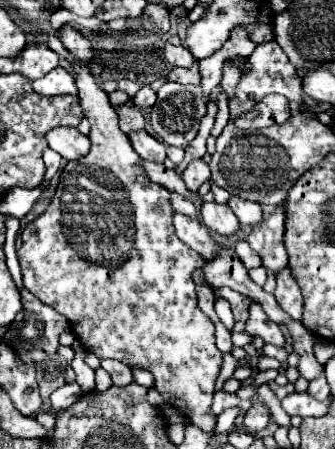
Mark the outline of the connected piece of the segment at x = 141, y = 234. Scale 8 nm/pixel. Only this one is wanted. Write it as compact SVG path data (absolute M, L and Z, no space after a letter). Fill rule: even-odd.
M63 26L61 28L61 36L59 40L63 42L63 46L67 50L71 50L75 54L77 60L81 62L75 62L73 68L77 70L77 88L79 88L79 100L81 100L81 108L83 112L87 114L89 122L91 122L91 132L89 132L89 138L91 138L91 150L87 156L79 158L79 160L71 160L67 162L67 166L61 170L61 176L59 176L59 184L57 184L57 190L55 190L55 196L51 198L47 210L37 216L31 224L25 226L21 238L23 238L23 246L19 248L19 264L21 264L21 274L23 274L23 284L25 288L35 294L41 302L53 306L59 314L63 314L71 326L73 326L73 332L75 336L79 338L79 342L85 346L85 350L93 352L97 358L115 358L115 360L121 360L125 364L131 364L131 366L137 366L137 368L143 368L143 370L149 370L153 376L155 376L155 388L157 392L165 398L167 404L179 408L189 420L193 426L205 430L205 432L213 432L213 426L215 426L215 418L213 414L209 414L209 402L213 400L213 394L215 394L215 380L221 372L221 364L223 364L223 354L221 350L215 346L215 326L213 322L201 312L201 308L197 306L197 284L193 282L193 270L197 268L203 268L205 266L205 260L201 258L201 254L197 254L195 250L191 250L189 246L185 246L185 242L181 242L175 234L175 228L173 228L173 208L171 208L171 202L169 202L169 190L165 190L163 186L155 184L149 180L149 176L145 174L145 168L143 168L143 160L137 158L137 152L133 150L127 134L119 128L119 116L117 112L111 108L109 104L109 96L99 88L97 80L91 76L89 68L85 66L87 62L91 62L93 58L93 46L91 42L81 36L75 28L71 26Z

